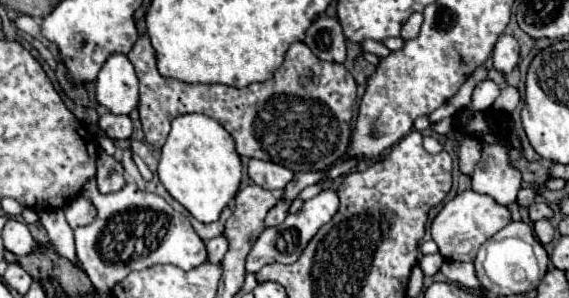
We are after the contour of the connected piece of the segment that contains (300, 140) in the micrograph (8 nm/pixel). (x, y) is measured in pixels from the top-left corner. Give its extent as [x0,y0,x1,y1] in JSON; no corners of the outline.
[127,35,357,173]

